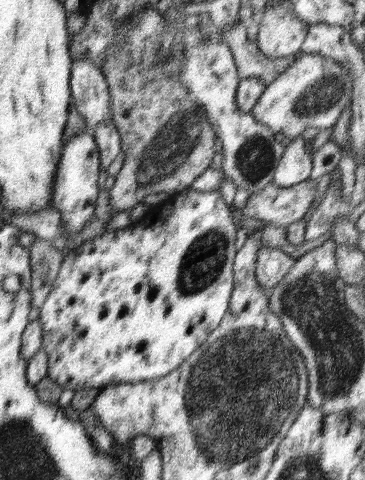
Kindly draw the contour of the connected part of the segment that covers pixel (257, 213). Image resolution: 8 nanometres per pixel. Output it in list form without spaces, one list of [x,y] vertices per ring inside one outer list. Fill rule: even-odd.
[[[306,179],[294,186],[280,187],[267,184],[262,190],[252,192],[248,203],[238,213],[273,226],[288,226],[303,218],[316,194],[319,179]]]

